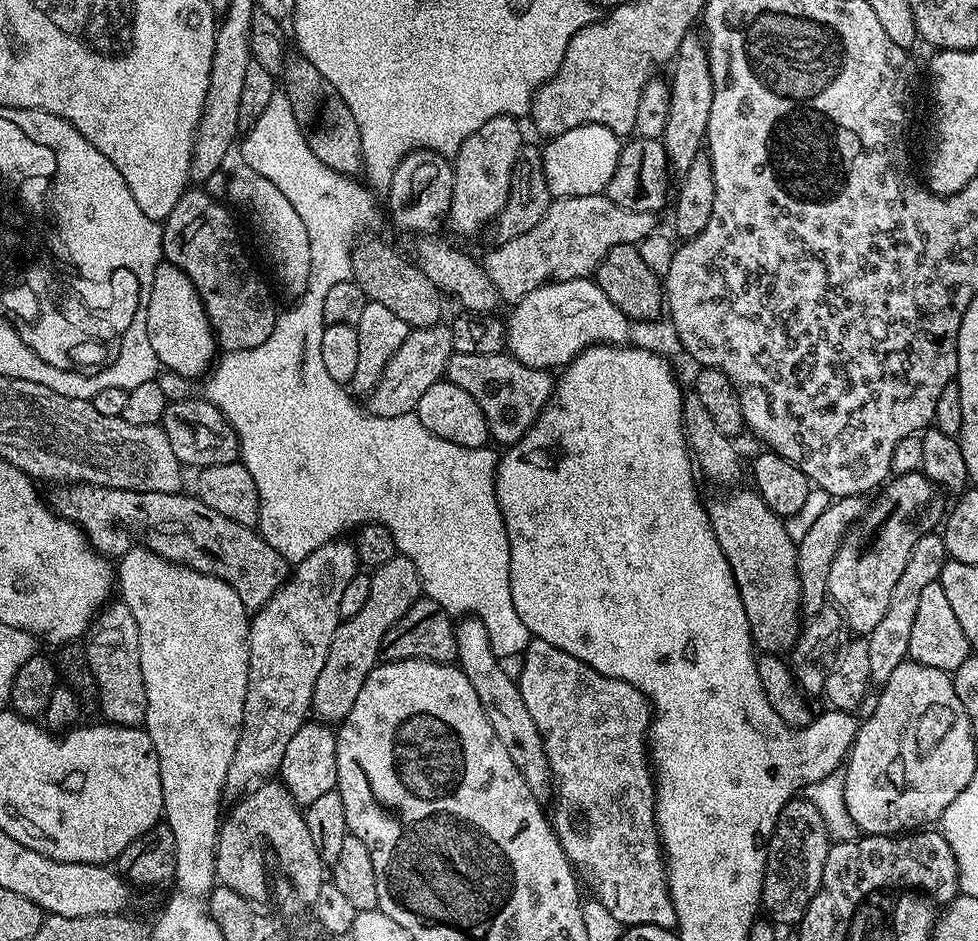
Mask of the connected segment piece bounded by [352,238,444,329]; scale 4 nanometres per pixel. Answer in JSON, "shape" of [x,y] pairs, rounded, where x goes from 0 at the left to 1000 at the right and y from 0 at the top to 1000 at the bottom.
{"shape":[[[384,253],[369,254],[360,268],[360,290],[377,319],[391,321],[420,350],[438,349],[451,341],[454,317],[444,300],[422,277],[411,274],[395,258]]]}

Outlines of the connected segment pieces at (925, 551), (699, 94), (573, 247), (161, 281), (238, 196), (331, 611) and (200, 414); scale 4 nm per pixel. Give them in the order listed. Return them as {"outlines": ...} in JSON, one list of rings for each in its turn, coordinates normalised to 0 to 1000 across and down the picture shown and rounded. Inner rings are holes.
{"outlines":[[[[956,564],[939,572],[935,584],[930,584],[930,597],[926,597],[926,606],[922,606],[918,620],[914,623],[914,631],[910,631],[910,644],[906,644],[906,652],[902,652],[902,661],[898,661],[898,665],[894,665],[894,670],[885,676],[890,687],[889,724],[893,728],[902,729],[908,724],[910,716],[924,705],[930,687],[930,668],[935,665],[935,656],[943,627],[951,623],[951,618],[961,615],[961,607],[966,594],[965,571]]],[[[712,36],[697,40],[689,61],[687,85],[685,84],[685,121],[681,121],[681,138],[677,152],[686,182],[699,184],[706,179],[706,172],[721,156],[726,130],[726,108],[730,106],[730,87],[726,83],[724,53],[719,41]]],[[[577,206],[565,211],[564,218],[554,227],[554,236],[538,244],[538,249],[530,249],[530,253],[521,253],[508,258],[507,265],[493,276],[493,284],[501,300],[506,304],[512,320],[527,321],[533,319],[542,308],[551,302],[566,298],[595,298],[604,294],[619,274],[622,267],[636,258],[653,260],[656,253],[672,245],[672,231],[665,225],[640,223],[628,215],[624,215],[621,206]]],[[[166,278],[158,287],[157,300],[154,301],[153,312],[150,321],[150,358],[153,360],[153,368],[156,369],[161,386],[168,390],[173,396],[187,400],[195,404],[200,400],[208,401],[220,384],[223,367],[220,360],[220,353],[217,352],[217,344],[210,333],[209,323],[204,319],[200,305],[194,300],[190,290],[184,285],[171,278]]],[[[252,177],[239,179],[233,189],[232,211],[241,217],[254,220],[254,230],[262,241],[262,251],[274,271],[274,281],[282,292],[282,298],[300,317],[311,313],[317,300],[317,252],[313,250],[313,240],[309,232],[305,232],[301,219],[276,189],[264,185],[264,181]]],[[[345,572],[333,580],[325,580],[321,589],[317,589],[298,605],[294,615],[276,640],[257,656],[254,664],[254,732],[249,747],[249,766],[239,806],[235,806],[229,832],[230,847],[244,848],[267,832],[268,827],[281,826],[285,821],[288,801],[292,801],[297,784],[301,784],[301,780],[305,780],[305,776],[316,764],[321,725],[325,725],[325,716],[329,716],[329,708],[333,708],[337,682],[342,682],[342,674],[350,658],[350,630],[354,623],[358,623],[369,603],[363,577],[356,575],[355,578],[354,575],[355,573]]],[[[177,424],[168,437],[166,454],[170,465],[174,465],[174,478],[178,478],[185,494],[192,496],[193,493],[197,499],[203,499],[218,497],[224,493],[242,492],[245,470],[241,467],[241,458],[233,450],[233,445],[225,439],[223,431],[213,424]]]]}

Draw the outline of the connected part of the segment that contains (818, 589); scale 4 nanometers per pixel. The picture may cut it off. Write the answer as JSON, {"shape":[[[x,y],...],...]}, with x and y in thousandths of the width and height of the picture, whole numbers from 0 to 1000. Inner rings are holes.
{"shape":[[[860,527],[852,530],[840,547],[832,554],[832,559],[824,563],[824,572],[814,579],[814,605],[818,615],[818,649],[829,657],[845,644],[847,633],[847,611],[853,597],[853,589],[859,583],[859,577],[865,573],[868,561],[878,554],[885,543],[883,527]],[[884,533],[884,536],[883,536]]]}

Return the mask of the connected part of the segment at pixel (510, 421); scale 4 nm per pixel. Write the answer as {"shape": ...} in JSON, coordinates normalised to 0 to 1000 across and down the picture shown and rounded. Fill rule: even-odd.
{"shape":[[[463,373],[458,388],[454,394],[454,400],[464,410],[476,414],[489,431],[493,431],[493,440],[497,440],[499,445],[499,461],[504,469],[522,474],[529,472],[531,468],[542,457],[544,450],[552,442],[552,437],[559,431],[561,423],[564,421],[566,411],[566,400],[563,394],[554,391],[543,391],[534,385],[530,385],[518,373],[506,374],[505,376],[472,376]]]}

